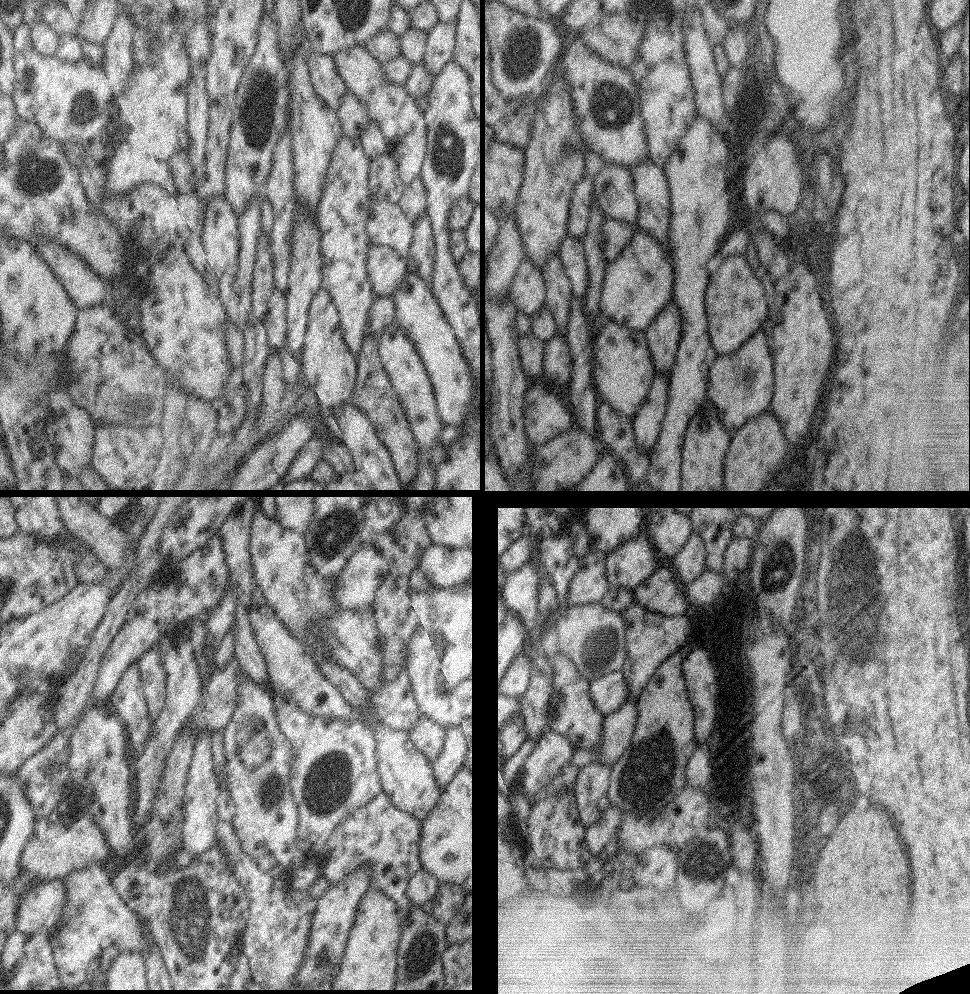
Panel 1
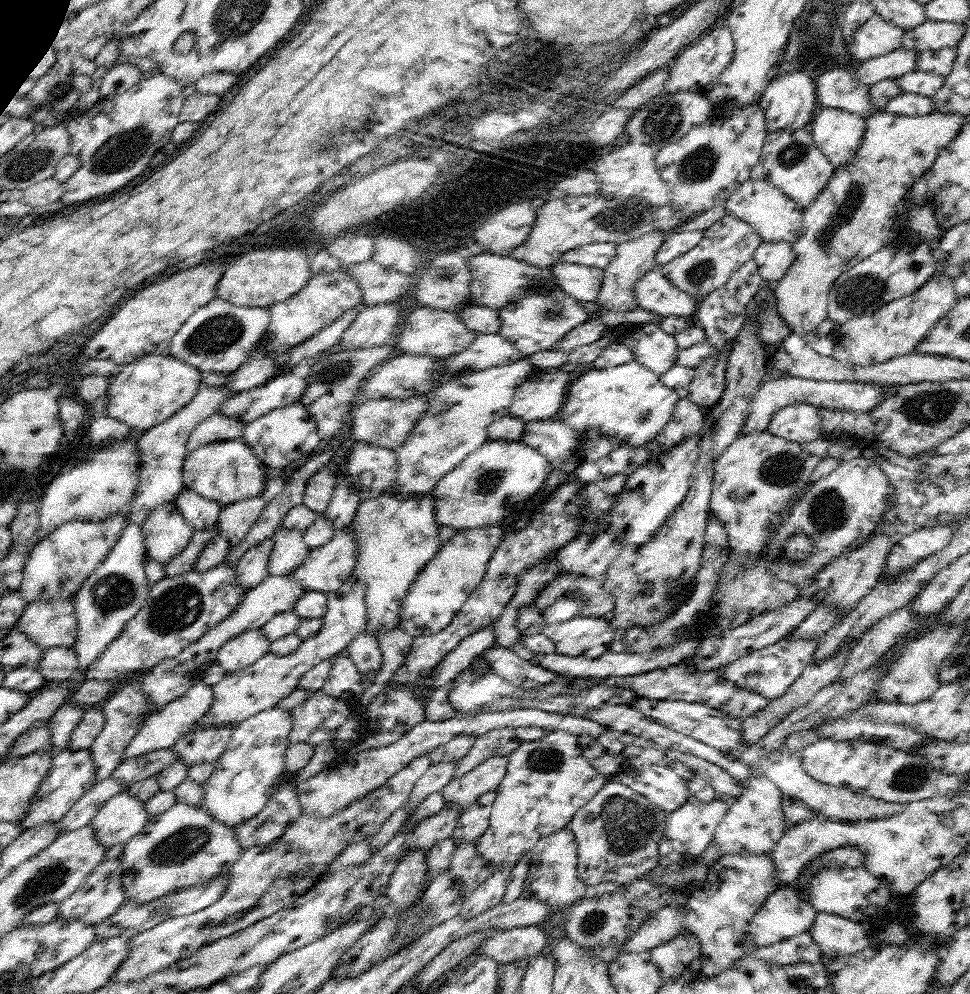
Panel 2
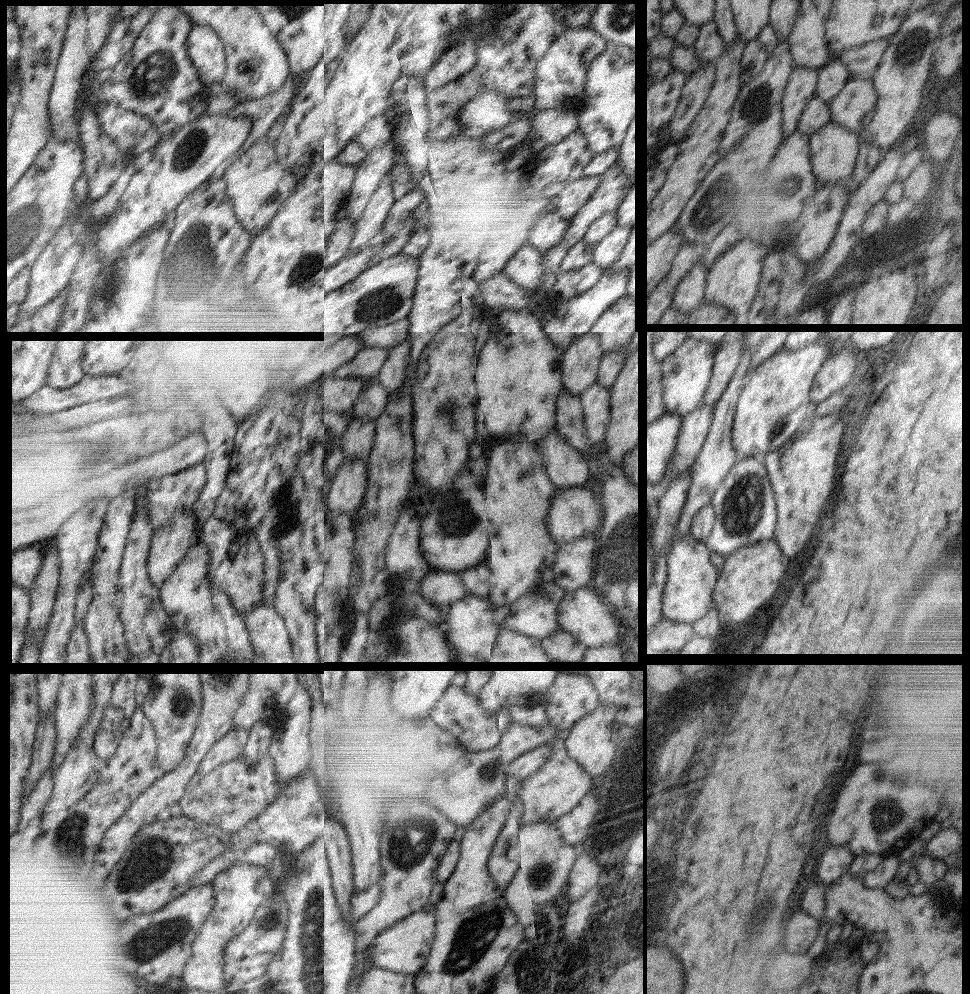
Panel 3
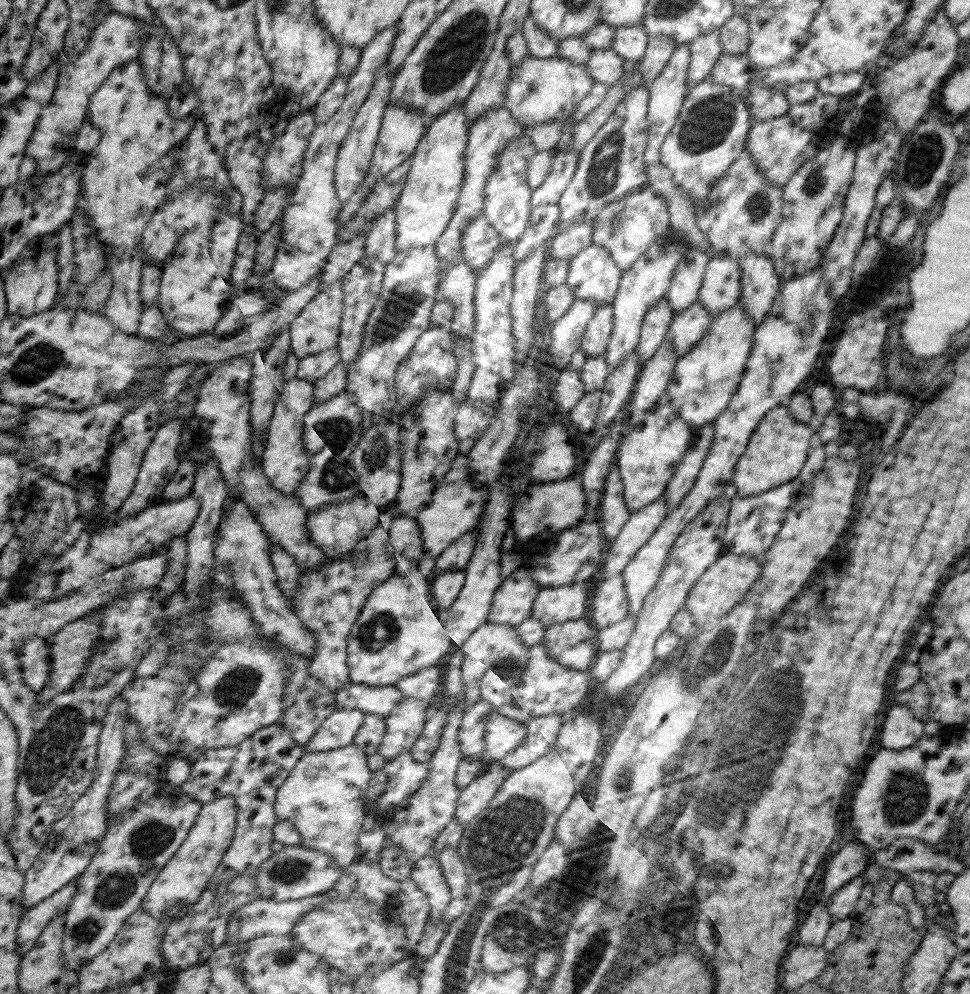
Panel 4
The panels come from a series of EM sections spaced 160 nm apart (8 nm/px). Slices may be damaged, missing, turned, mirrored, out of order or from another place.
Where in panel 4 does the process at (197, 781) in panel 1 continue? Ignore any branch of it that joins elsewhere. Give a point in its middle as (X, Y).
(74, 841)

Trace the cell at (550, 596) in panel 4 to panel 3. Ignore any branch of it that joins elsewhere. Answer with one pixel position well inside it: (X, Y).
(584, 614)

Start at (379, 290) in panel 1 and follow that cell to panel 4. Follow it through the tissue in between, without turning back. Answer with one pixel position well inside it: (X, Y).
(480, 241)

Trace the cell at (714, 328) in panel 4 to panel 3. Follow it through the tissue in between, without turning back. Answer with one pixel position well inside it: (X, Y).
(687, 374)

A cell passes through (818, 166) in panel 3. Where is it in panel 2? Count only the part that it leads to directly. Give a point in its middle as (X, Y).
(50, 623)

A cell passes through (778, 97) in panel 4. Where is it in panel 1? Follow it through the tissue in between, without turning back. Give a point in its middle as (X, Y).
(586, 11)

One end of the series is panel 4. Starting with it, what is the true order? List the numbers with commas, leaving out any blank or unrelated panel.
4, 1, 2, 3

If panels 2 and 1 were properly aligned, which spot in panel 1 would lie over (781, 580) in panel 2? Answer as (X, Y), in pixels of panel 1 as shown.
(244, 713)

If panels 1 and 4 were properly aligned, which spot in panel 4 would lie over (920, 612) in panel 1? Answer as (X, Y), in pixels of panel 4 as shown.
(805, 784)

